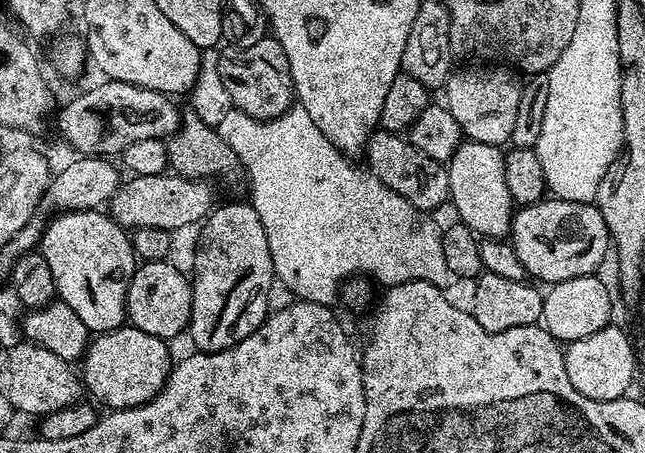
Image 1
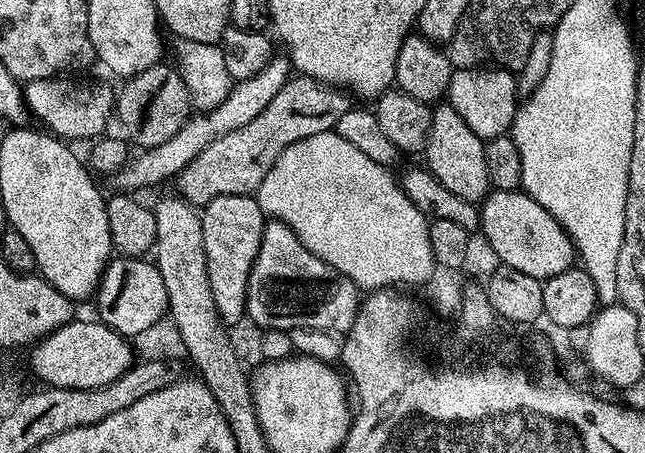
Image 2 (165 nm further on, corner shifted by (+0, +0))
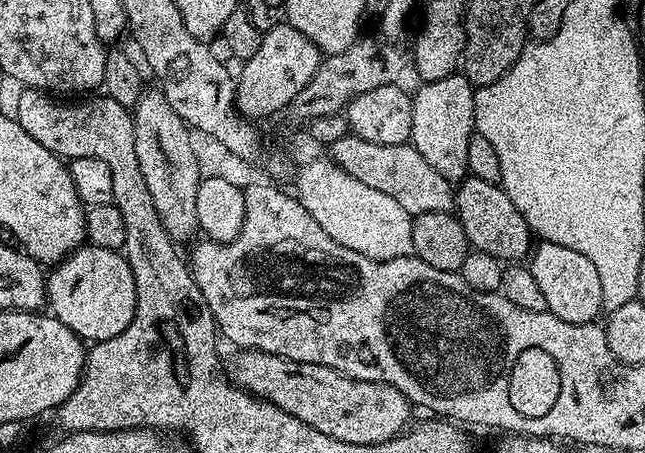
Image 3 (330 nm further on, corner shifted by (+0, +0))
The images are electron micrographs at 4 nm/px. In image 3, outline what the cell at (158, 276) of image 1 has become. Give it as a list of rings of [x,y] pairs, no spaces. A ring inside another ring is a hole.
[[[81,246],[47,273],[46,283],[48,286],[46,304],[51,315],[57,316],[66,327],[74,330],[74,334],[85,342],[114,338],[122,334],[122,330],[126,330],[126,326],[130,326],[134,318],[136,309],[134,274],[130,270],[128,259],[117,250]]]

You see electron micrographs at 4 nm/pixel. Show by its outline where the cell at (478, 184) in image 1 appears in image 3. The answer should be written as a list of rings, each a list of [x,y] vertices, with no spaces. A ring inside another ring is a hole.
[[[463,74],[429,80],[420,85],[412,96],[412,139],[413,148],[442,174],[442,178],[459,182],[469,175],[468,148],[470,138],[476,131],[474,122],[474,85]]]

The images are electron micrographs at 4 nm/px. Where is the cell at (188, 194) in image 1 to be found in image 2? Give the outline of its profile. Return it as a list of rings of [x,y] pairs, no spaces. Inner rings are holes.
[[[293,75],[286,86],[278,90],[270,106],[266,106],[266,110],[254,118],[254,122],[246,122],[246,126],[238,130],[222,134],[222,138],[210,142],[210,146],[206,146],[206,150],[202,150],[202,154],[190,162],[190,166],[180,171],[179,195],[189,204],[197,206],[206,205],[226,194],[253,195],[258,186],[262,186],[262,178],[270,174],[270,166],[278,162],[287,148],[294,146],[294,142],[302,142],[302,138],[333,131],[349,107],[350,96],[347,91],[325,84],[323,80],[315,80],[313,76]]]

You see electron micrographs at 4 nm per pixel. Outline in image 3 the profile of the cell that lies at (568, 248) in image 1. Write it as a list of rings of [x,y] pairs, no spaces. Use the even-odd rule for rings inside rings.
[[[469,175],[459,181],[455,189],[456,207],[454,214],[460,219],[462,230],[466,230],[469,245],[475,251],[490,254],[501,262],[520,262],[529,255],[534,247],[534,233],[528,227],[526,218],[518,214],[518,206],[510,202],[499,184],[482,182],[482,178]]]

